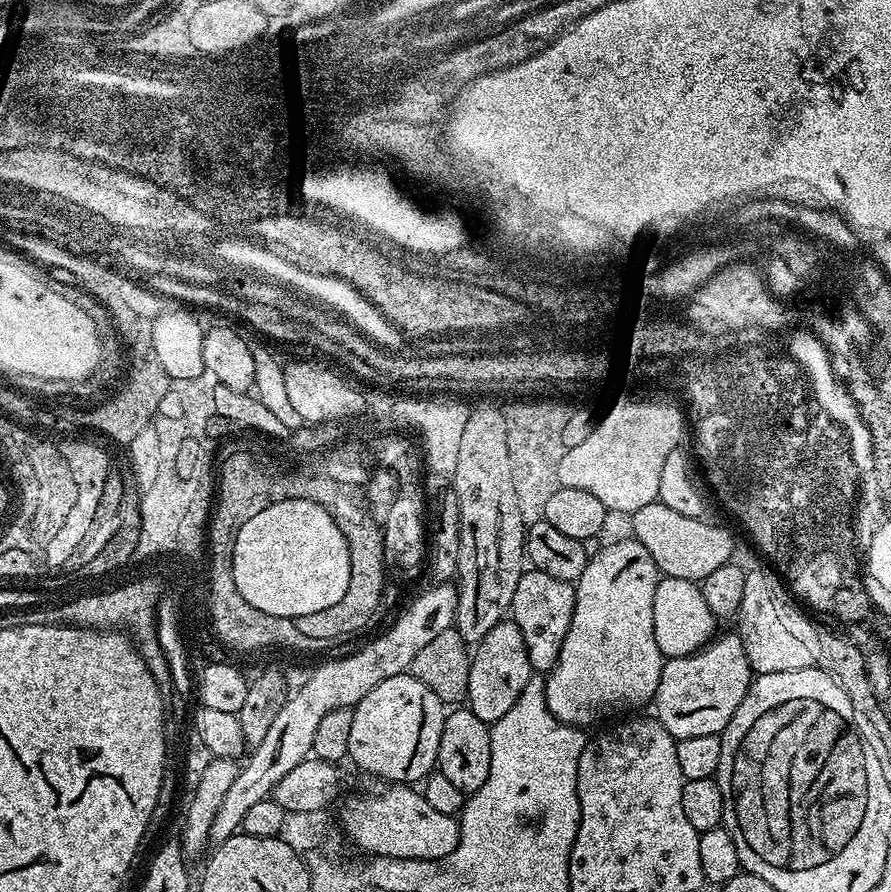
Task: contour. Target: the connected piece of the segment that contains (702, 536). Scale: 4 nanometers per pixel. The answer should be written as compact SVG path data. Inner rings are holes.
M657 502L631 513L630 520L631 535L642 542L646 550L650 550L650 558L654 558L657 568L664 576L700 582L728 563L734 536L716 524L707 524L707 519L686 518L686 514L678 514L675 510L670 510L670 506Z

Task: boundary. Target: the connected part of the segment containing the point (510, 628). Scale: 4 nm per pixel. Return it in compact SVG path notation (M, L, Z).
M511 618L500 620L498 626L494 626L494 630L490 630L490 634L486 634L486 638L482 638L479 644L475 645L471 658L466 707L474 714L478 714L478 718L482 718L482 722L491 726L498 722L498 718L503 718L510 711L510 706L514 706L514 702L518 702L518 694L522 694L522 690L526 690L526 686L534 679L526 642L522 638L522 630L516 621Z

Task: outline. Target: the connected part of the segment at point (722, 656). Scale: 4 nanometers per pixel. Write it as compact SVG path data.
M735 631L717 635L697 652L665 659L654 701L655 719L677 740L698 738L698 734L719 736L734 718L738 702L746 698L753 679L739 635Z

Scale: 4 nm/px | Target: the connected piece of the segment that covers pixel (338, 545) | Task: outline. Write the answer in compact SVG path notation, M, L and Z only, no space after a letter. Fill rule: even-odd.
M283 500L262 514L254 514L242 530L238 530L238 538L234 542L232 555L234 566L234 586L238 586L238 594L250 602L258 610L262 610L269 618L276 616L301 616L307 618L316 612L324 612L334 602L342 602L342 594L346 594L346 586L350 586L352 559L347 548L346 538L331 516L318 502L304 500Z

